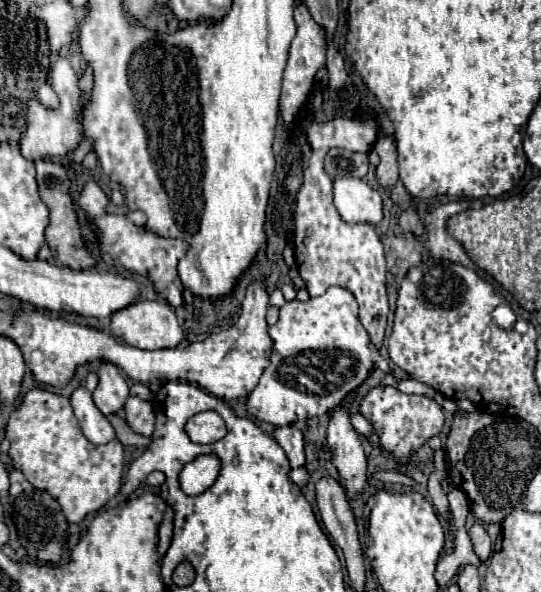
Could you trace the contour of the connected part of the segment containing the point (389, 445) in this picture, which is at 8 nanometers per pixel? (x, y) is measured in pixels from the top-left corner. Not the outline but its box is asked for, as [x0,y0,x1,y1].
[359,385,445,463]

